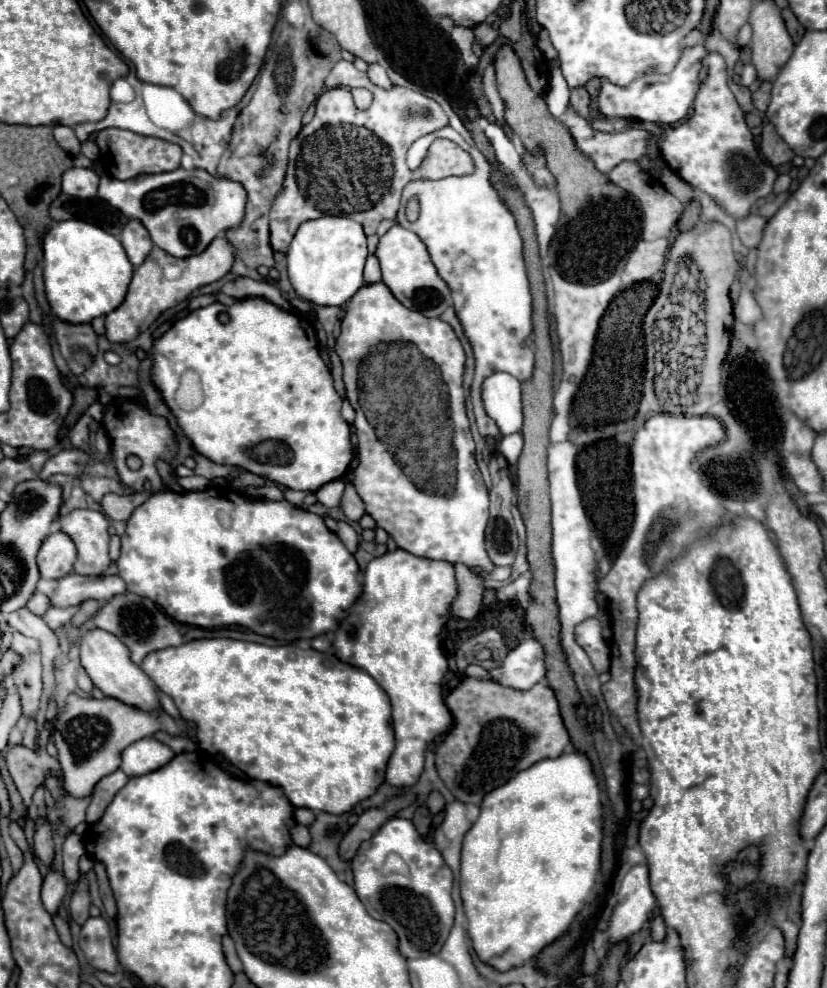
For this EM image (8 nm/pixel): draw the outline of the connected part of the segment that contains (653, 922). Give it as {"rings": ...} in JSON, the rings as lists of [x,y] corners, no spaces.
{"rings":[[[655,916],[655,918],[649,920],[649,936],[655,942],[663,942],[665,940],[667,930],[665,930],[665,924],[663,924],[663,918],[661,916]]]}

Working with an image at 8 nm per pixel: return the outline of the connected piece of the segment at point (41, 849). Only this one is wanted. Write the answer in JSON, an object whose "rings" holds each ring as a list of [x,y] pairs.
{"rings":[[[45,820],[41,826],[37,826],[33,850],[35,850],[37,858],[41,858],[45,864],[51,866],[51,862],[53,862],[53,832],[51,832],[49,820]]]}

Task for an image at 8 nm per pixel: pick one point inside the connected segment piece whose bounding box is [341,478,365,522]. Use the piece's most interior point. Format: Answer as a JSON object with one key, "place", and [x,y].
{"place":[352,506]}

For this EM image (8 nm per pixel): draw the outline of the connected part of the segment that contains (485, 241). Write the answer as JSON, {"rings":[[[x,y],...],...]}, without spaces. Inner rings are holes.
{"rings":[[[451,126],[435,130],[411,144],[407,152],[409,170],[421,166],[427,148],[437,138],[449,138],[467,150],[475,160],[475,172],[471,176],[409,182],[403,188],[397,224],[415,232],[425,242],[439,276],[451,290],[455,314],[475,356],[471,402],[477,428],[483,438],[497,438],[493,422],[485,414],[481,402],[483,380],[493,372],[509,372],[519,382],[527,382],[533,376],[535,364],[533,350],[525,346],[525,338],[531,334],[531,288],[523,262],[523,240],[519,236],[515,216],[491,184],[491,166],[487,158],[475,146],[469,146]],[[411,196],[417,196],[421,204],[421,212],[415,222],[409,222],[405,216],[405,204]]]}

